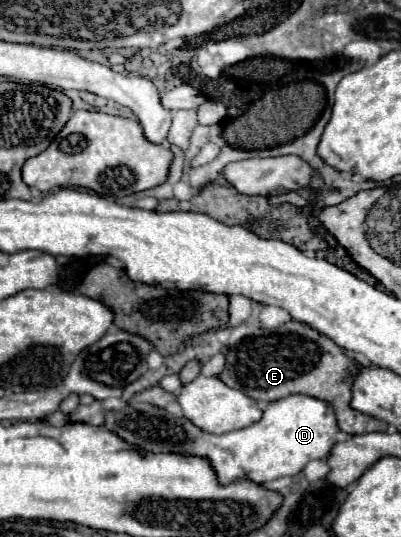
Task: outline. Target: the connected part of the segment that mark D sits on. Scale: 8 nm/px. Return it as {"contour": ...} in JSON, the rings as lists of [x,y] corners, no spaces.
{"contour":[[[294,394],[292,398],[282,398],[280,402],[270,402],[262,418],[248,428],[240,428],[228,434],[206,434],[186,418],[172,416],[164,408],[150,406],[146,410],[136,410],[126,404],[122,410],[106,410],[104,426],[120,436],[124,442],[144,452],[174,452],[182,456],[200,456],[210,462],[216,478],[222,486],[252,480],[254,484],[266,484],[282,476],[296,476],[304,470],[310,460],[320,460],[332,450],[336,430],[336,418],[324,402]]]}

